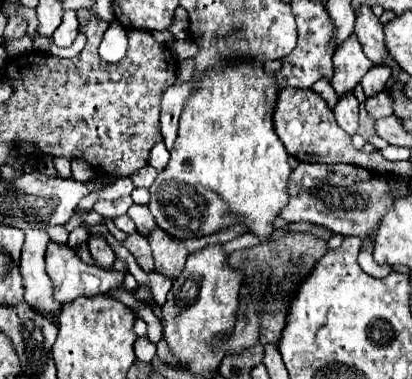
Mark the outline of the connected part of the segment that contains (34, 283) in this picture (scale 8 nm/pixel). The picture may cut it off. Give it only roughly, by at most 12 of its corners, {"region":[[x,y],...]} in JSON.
{"region":[[26,230],[20,274],[26,304],[52,320],[62,306],[44,270],[50,236]]}

